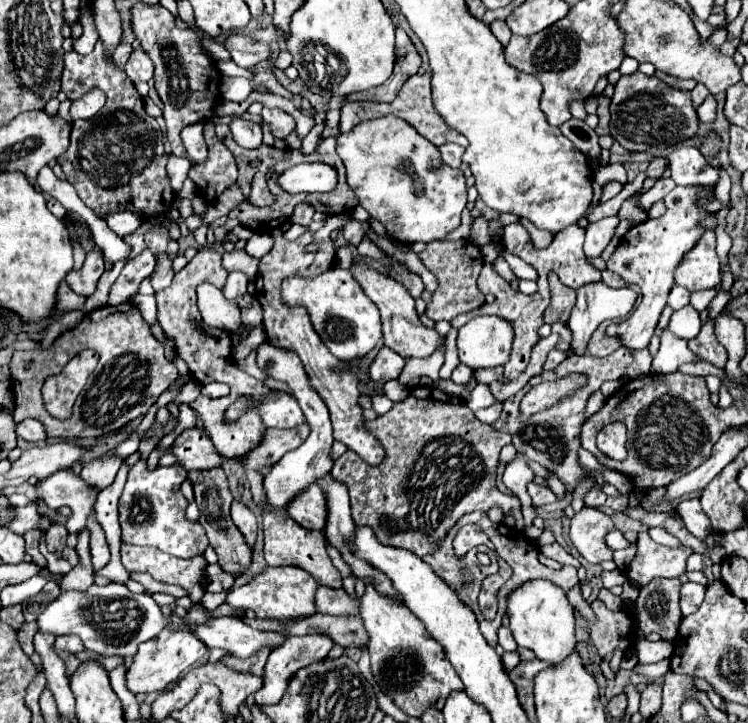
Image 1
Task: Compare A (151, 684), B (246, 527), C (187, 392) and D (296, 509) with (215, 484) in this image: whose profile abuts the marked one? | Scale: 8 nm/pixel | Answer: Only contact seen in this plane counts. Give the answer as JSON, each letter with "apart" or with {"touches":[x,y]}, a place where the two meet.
{"A":"apart","B":{"touches":[237,526]},"C":"apart","D":"apart"}

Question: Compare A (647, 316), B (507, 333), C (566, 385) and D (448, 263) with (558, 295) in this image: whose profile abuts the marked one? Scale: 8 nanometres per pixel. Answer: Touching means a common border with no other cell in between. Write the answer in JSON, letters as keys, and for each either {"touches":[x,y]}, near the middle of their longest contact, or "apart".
{"A":"apart","B":"apart","C":"apart","D":"apart"}

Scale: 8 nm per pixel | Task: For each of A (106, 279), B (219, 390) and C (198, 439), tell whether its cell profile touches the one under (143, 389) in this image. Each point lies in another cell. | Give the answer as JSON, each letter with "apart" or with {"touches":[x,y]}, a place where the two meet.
{"A":{"touches":[96,309]},"B":"apart","C":"apart"}

